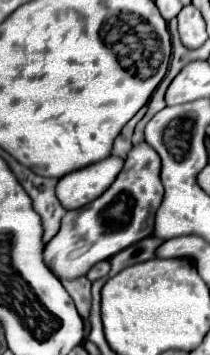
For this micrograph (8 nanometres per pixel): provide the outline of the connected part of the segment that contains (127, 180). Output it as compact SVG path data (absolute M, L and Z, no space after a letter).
M138 143L126 157L126 165L116 181L98 199L82 209L66 211L60 231L44 245L42 257L46 267L66 281L84 277L92 265L110 259L136 241L152 235L154 215L162 201L164 187L160 183L160 157L148 143Z

